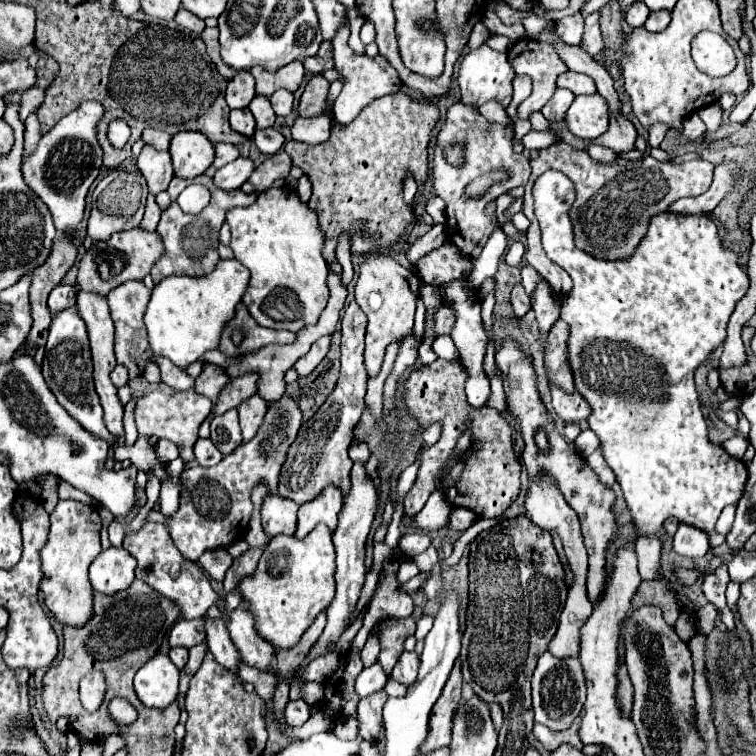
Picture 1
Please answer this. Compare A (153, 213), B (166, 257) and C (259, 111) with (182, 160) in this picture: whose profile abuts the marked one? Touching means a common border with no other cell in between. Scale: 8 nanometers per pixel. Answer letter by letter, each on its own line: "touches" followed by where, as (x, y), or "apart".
A: apart
B: touches (188, 178)
C: apart

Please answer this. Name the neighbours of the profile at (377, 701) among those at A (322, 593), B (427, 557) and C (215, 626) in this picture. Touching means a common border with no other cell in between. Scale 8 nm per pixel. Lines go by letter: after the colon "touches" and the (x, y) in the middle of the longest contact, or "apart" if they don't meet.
A: apart
B: apart
C: apart

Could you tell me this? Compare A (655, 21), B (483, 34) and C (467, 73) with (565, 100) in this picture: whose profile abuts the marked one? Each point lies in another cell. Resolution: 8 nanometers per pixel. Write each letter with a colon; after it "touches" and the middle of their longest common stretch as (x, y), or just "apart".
A: apart
B: apart
C: apart

